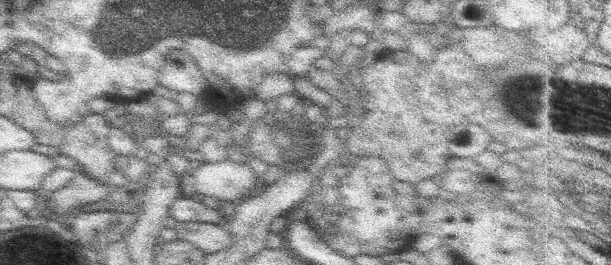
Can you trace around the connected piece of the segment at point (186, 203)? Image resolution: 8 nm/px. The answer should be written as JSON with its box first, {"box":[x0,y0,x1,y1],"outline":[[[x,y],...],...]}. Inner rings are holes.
{"box":[169,195,227,226],"outline":[[[182,195],[178,197],[172,203],[169,215],[172,215],[176,221],[214,222],[227,226],[224,222],[224,213],[222,213],[222,210],[208,208],[197,195],[191,197]]]}

